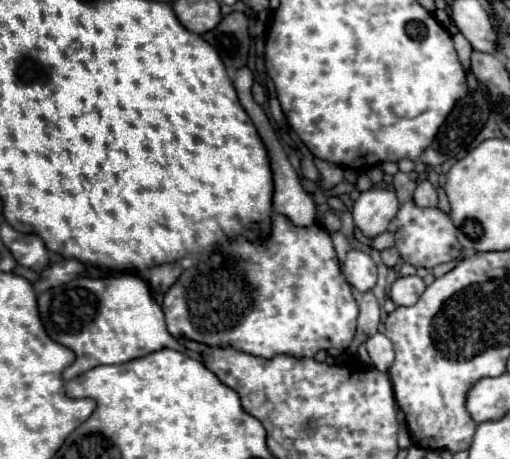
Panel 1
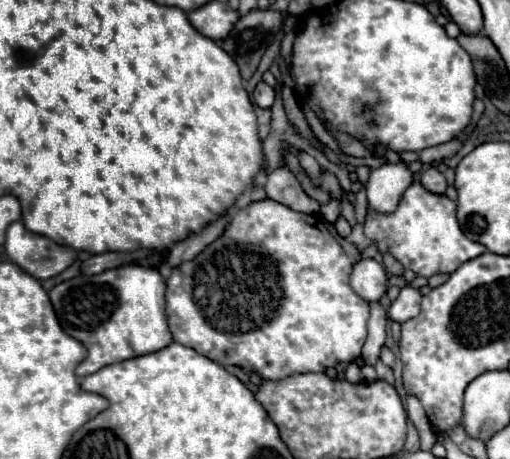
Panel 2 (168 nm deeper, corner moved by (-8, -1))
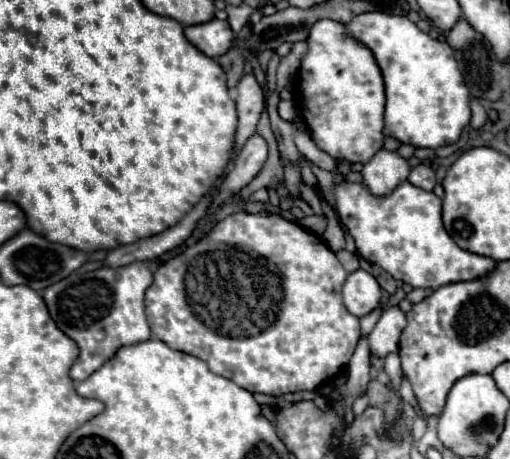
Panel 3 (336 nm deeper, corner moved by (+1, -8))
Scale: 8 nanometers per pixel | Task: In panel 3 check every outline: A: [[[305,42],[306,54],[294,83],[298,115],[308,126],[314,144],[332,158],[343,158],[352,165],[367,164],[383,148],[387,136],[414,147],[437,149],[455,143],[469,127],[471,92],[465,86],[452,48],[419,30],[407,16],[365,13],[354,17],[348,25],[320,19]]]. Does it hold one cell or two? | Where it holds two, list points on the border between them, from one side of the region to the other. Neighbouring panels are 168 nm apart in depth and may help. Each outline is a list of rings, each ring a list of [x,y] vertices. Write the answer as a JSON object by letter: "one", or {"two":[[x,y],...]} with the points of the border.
{"A":{"two":[[346,25],[347,31],[371,51],[380,69],[385,96],[382,130],[385,136]]}}

